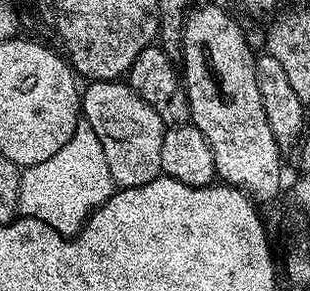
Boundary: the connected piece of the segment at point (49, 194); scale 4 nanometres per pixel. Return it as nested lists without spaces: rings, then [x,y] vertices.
[[[82,119],[75,127],[75,135],[71,135],[71,139],[51,155],[51,159],[43,159],[43,163],[26,165],[21,169],[17,208],[20,216],[34,217],[65,237],[74,237],[114,192],[107,155],[103,155],[103,143],[99,143],[99,135],[95,135]]]

